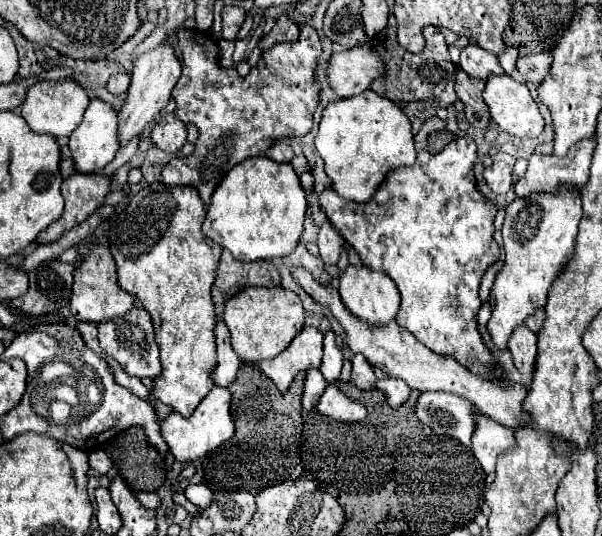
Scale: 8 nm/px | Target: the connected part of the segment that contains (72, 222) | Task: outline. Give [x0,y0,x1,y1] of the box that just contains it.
[39,173,111,243]

